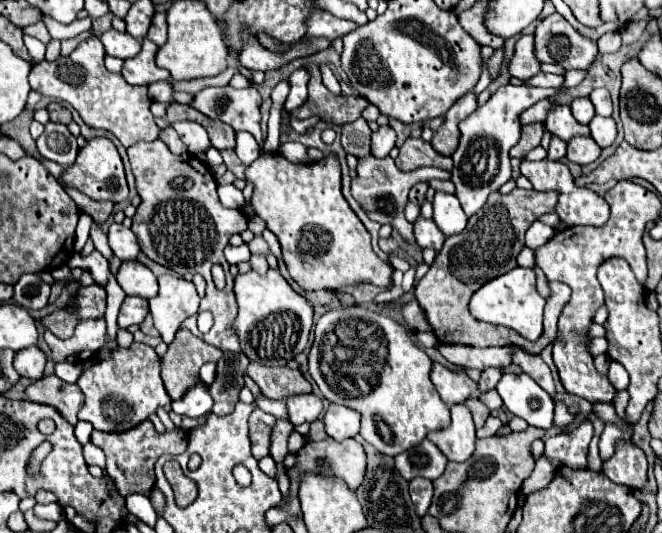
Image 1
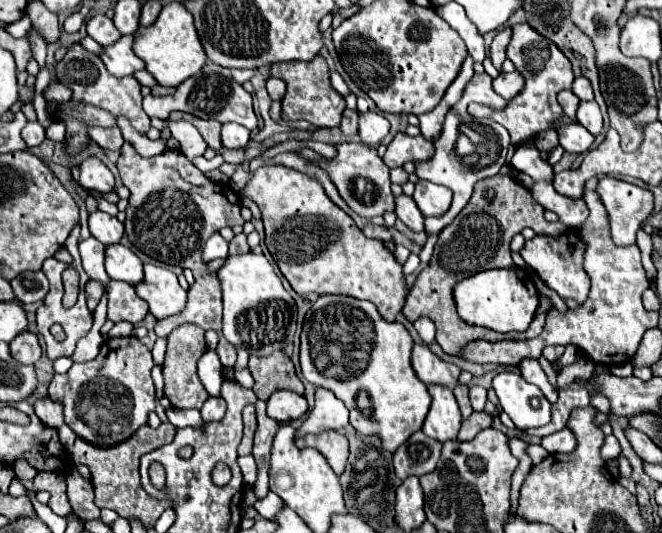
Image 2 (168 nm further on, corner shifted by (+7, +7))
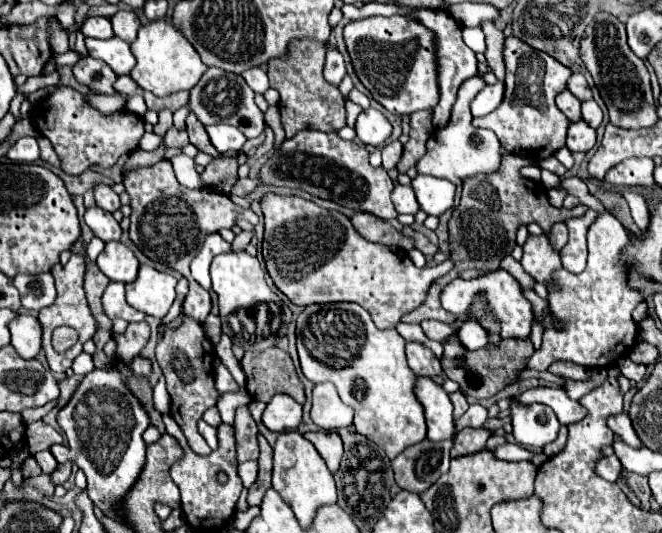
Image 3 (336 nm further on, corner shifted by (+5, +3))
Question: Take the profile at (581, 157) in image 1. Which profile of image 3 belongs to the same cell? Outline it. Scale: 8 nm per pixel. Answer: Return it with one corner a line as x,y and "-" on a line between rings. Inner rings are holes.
584,120
570,124
566,148
570,152
588,152
596,144
596,130
590,128

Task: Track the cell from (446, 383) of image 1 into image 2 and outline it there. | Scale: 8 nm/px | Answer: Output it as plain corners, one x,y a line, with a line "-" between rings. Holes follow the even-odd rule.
414,344
412,368
416,376
428,386
430,384
440,384
448,388
458,386
460,368
456,364
440,360
436,354
432,354
432,350
426,344

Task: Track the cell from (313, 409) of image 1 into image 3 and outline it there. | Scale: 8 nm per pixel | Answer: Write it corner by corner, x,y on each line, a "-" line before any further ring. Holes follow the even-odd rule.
276,394
262,414
262,424
272,432
296,430
300,422
302,422
302,406
286,394

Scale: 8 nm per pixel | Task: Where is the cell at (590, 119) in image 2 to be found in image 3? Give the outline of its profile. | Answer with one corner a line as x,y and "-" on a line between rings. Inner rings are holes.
594,100
582,102
582,120
586,124
590,124
592,128
600,126
600,122
602,122
602,110
600,110
600,106

